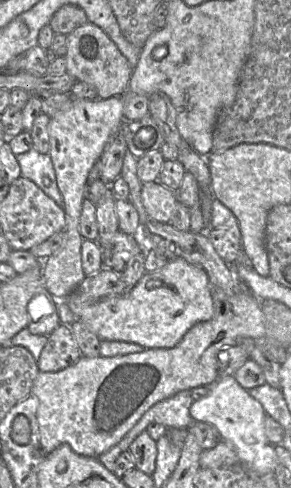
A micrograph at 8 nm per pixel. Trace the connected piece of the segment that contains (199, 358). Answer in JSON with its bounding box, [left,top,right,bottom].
[32,286,265,458]

